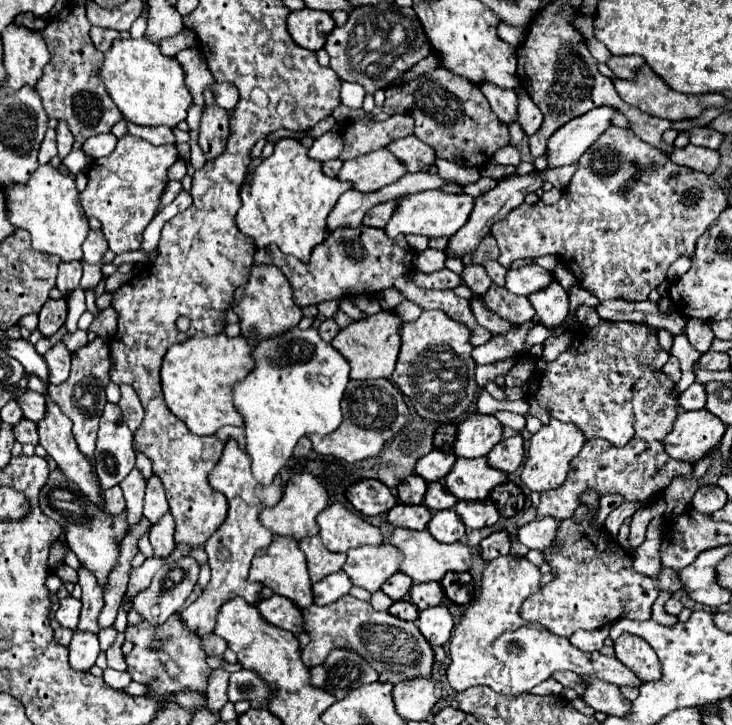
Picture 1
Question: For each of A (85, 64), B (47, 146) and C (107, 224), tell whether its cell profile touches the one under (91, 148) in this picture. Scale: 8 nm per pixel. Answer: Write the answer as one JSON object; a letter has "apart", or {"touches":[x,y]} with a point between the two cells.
{"A":{"touches":[95,135]},"B":"apart","C":{"touches":[109,153]}}

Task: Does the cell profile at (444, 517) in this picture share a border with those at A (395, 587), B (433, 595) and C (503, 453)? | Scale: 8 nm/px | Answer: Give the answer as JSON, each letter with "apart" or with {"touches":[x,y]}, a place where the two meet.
{"A":"apart","B":"apart","C":"apart"}

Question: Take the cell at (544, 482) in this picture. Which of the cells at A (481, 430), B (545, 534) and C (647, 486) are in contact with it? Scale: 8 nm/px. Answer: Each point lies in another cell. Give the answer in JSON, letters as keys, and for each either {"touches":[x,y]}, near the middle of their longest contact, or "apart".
{"A":"apart","B":"apart","C":{"touches":[568,469]}}

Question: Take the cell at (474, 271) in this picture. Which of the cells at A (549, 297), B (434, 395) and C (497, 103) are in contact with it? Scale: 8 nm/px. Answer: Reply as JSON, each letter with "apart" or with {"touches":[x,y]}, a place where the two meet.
{"A":"apart","B":"apart","C":"apart"}

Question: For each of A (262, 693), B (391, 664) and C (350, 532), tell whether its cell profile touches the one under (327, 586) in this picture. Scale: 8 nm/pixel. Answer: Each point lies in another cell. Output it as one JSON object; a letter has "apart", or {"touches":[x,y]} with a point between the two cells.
{"A":"apart","B":{"touches":[330,603]},"C":"apart"}

